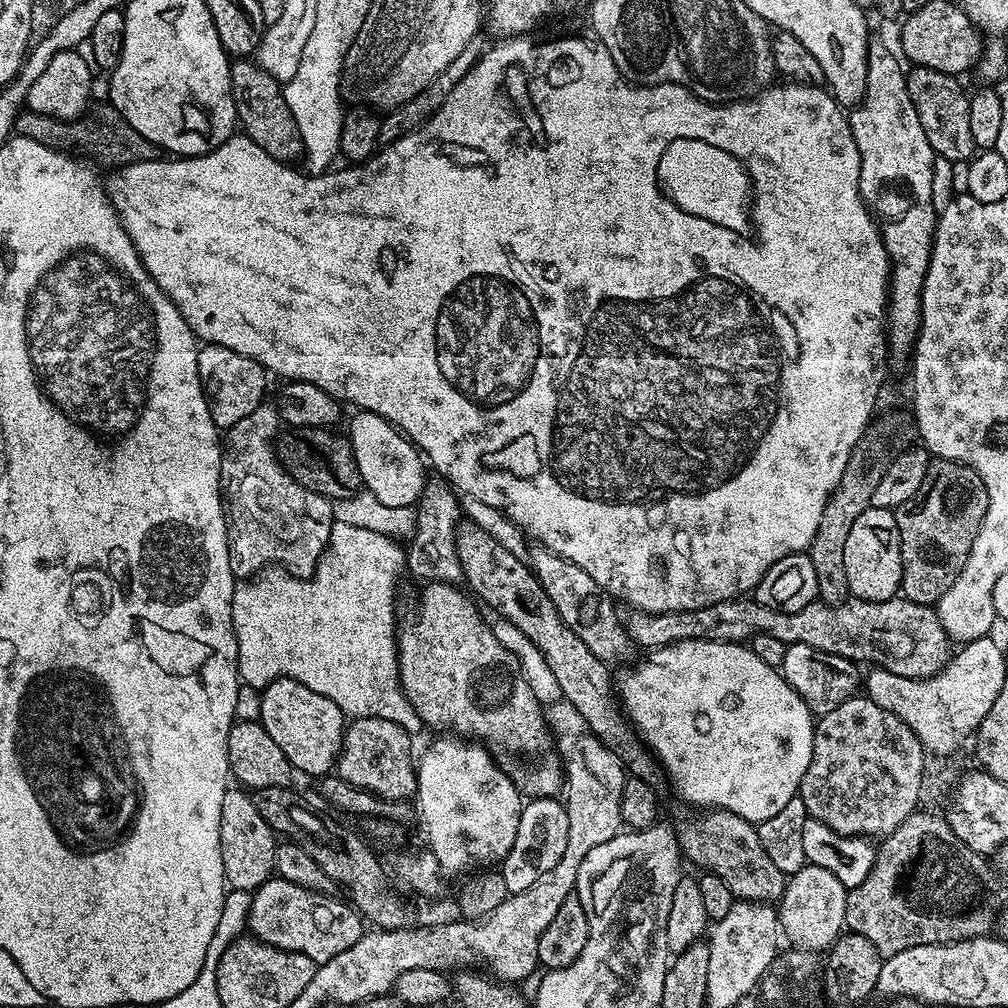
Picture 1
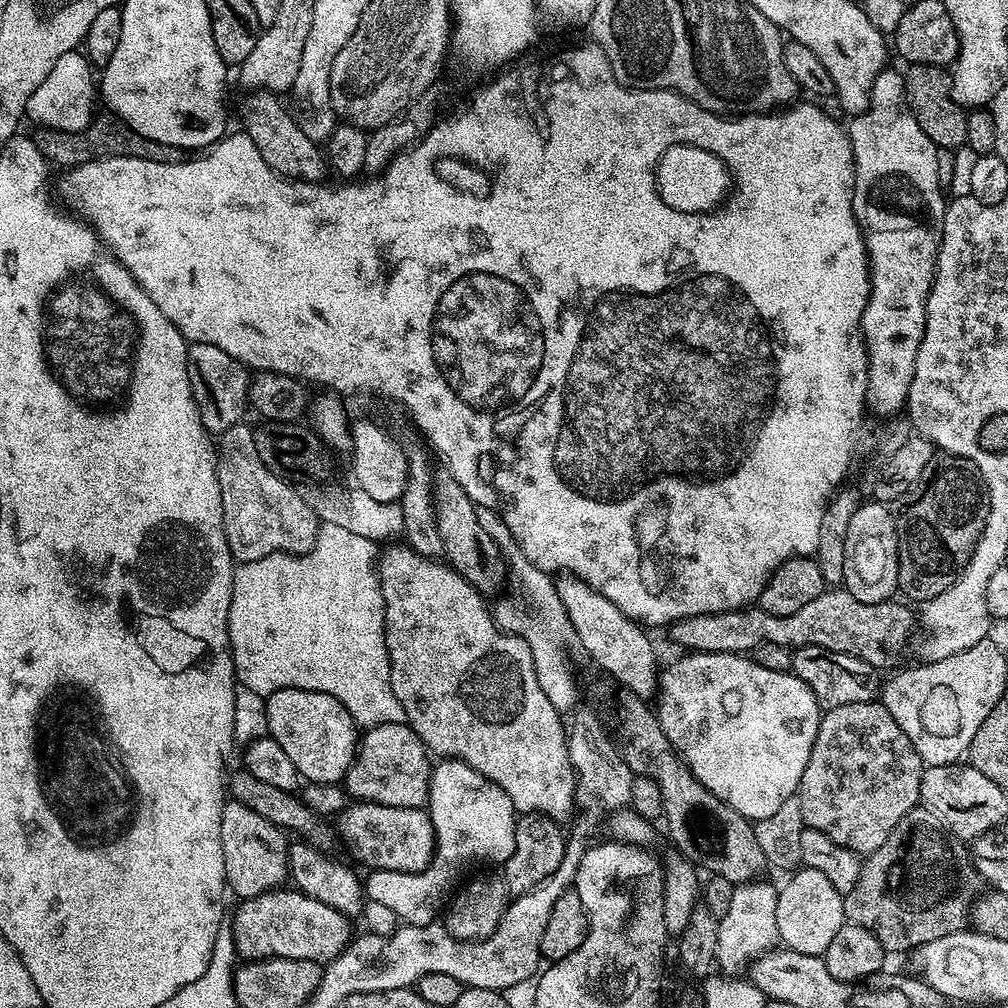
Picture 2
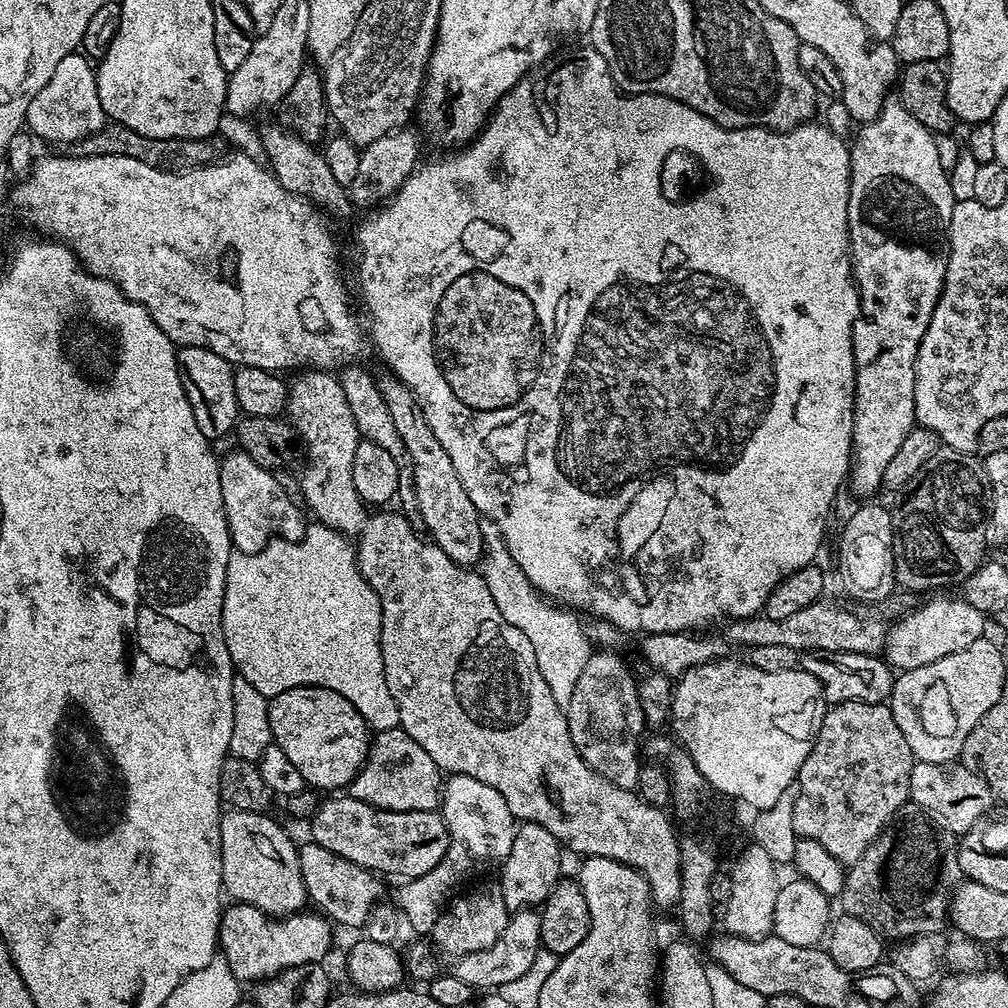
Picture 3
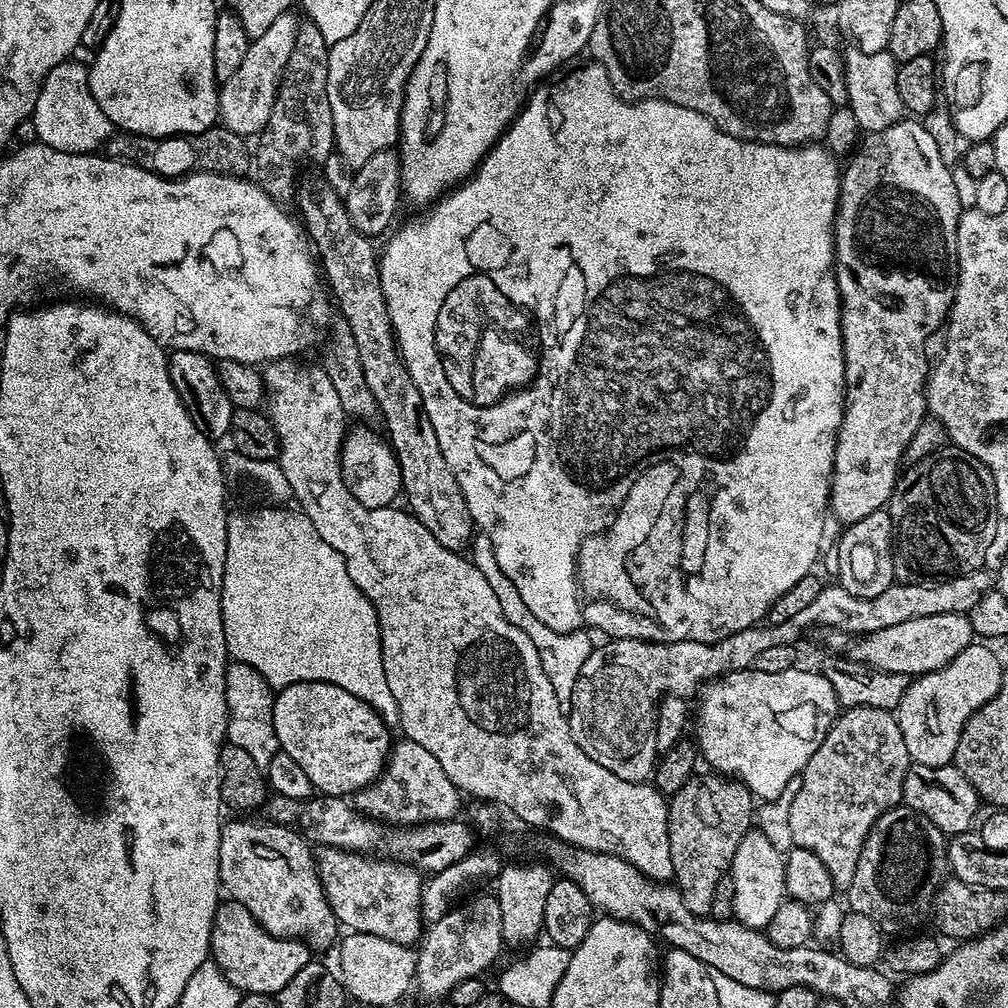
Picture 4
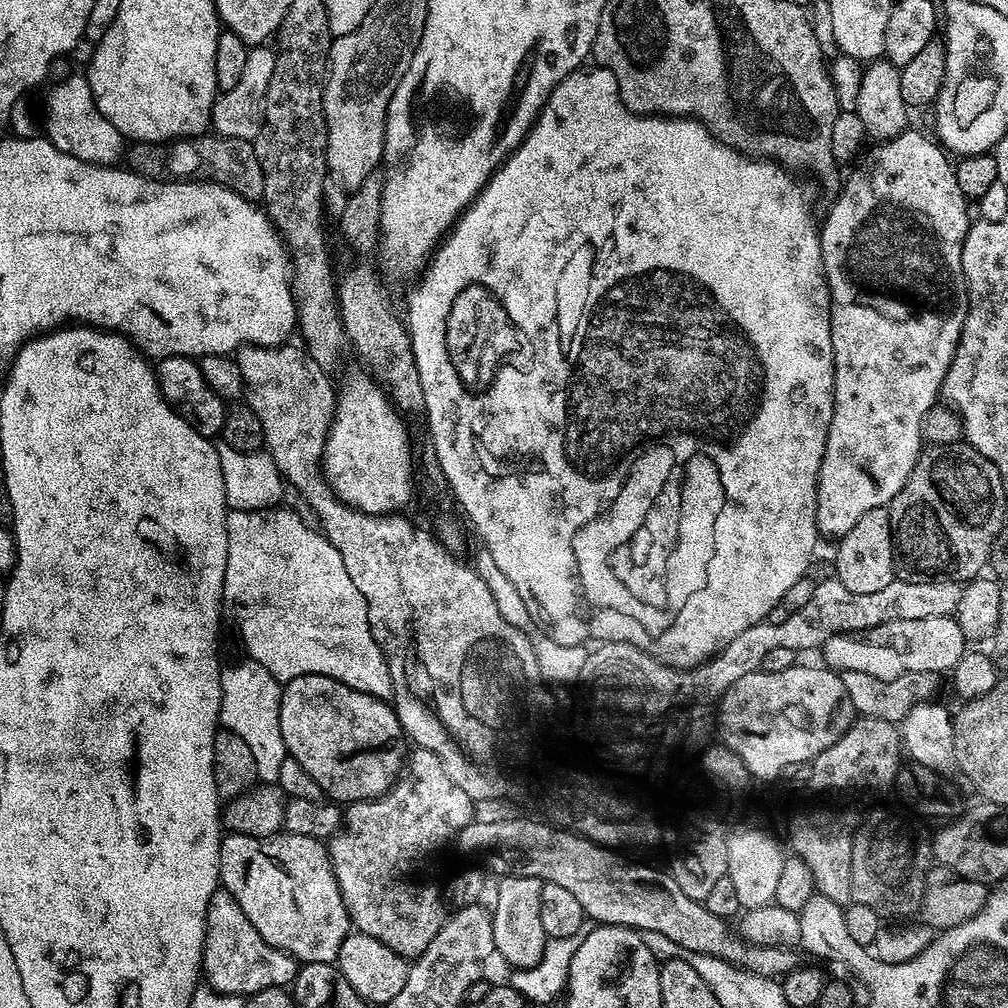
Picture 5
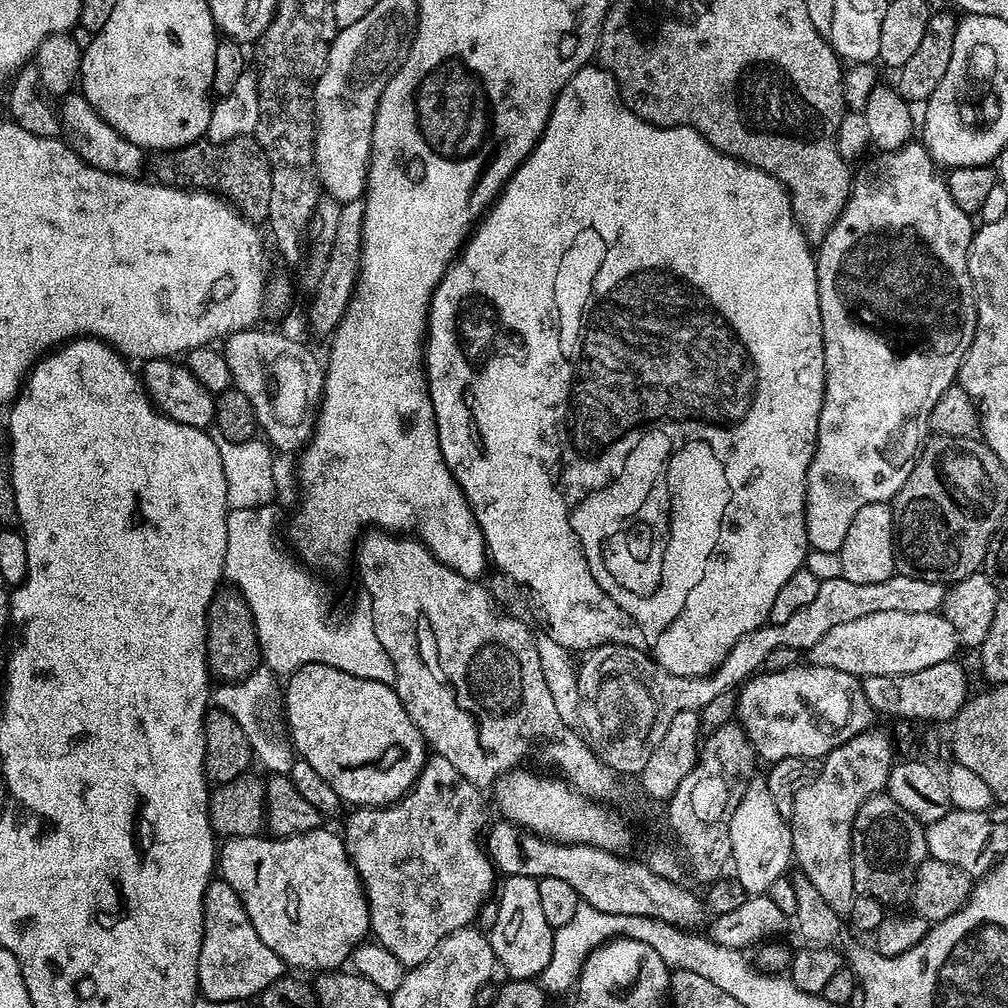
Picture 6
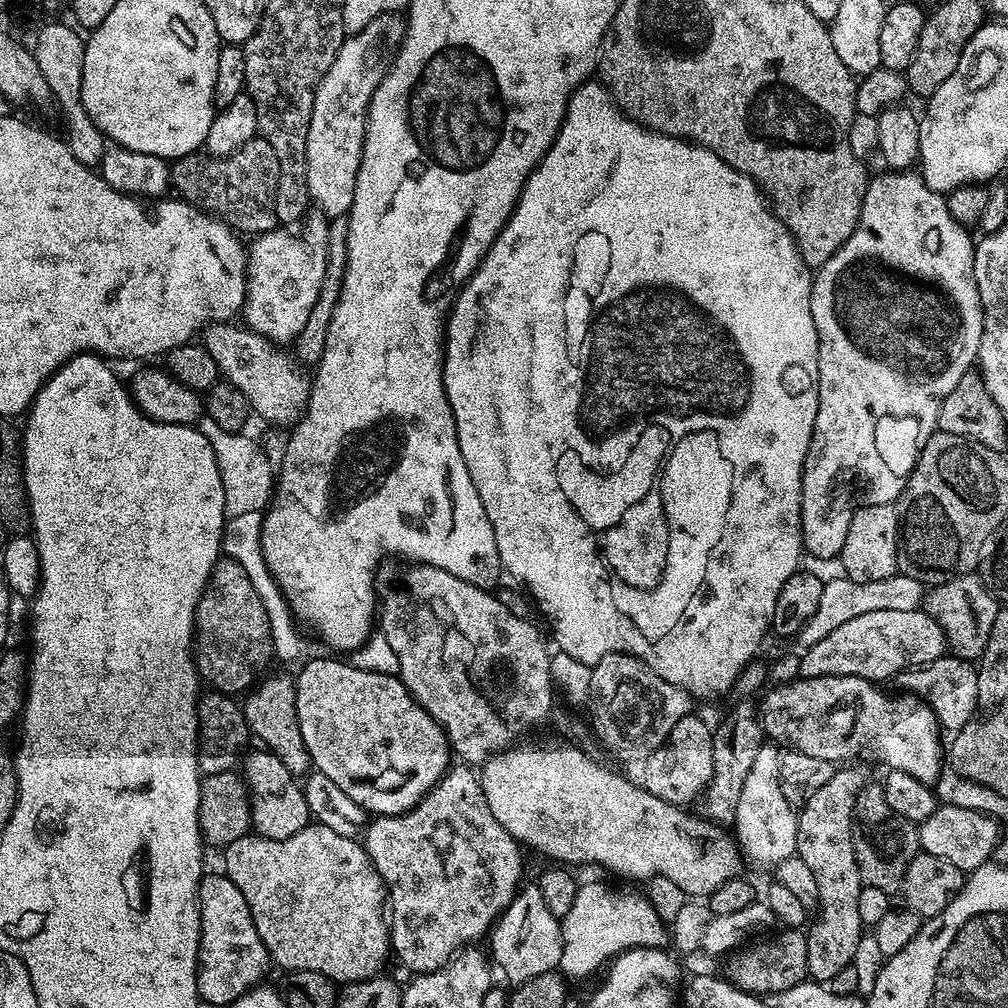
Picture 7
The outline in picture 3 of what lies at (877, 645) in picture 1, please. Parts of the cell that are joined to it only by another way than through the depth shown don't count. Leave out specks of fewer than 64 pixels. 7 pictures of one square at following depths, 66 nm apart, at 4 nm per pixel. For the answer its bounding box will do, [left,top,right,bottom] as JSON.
[723,602,889,656]

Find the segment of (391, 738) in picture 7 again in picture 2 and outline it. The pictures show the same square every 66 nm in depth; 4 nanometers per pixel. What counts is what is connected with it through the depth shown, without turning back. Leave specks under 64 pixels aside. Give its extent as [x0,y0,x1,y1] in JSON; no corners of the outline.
[266,688,358,784]

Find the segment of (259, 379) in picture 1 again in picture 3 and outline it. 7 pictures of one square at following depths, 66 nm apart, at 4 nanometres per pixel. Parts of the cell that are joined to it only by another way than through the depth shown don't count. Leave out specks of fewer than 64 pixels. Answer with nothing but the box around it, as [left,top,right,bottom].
[176,347,242,442]

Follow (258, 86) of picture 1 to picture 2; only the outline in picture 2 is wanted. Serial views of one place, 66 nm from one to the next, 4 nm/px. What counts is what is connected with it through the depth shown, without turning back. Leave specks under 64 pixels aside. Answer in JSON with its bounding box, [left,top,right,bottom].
[240,90,330,182]

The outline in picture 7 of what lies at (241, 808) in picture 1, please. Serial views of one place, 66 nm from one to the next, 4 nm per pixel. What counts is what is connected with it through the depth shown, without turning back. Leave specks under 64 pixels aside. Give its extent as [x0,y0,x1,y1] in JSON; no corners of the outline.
[222,822,390,982]

